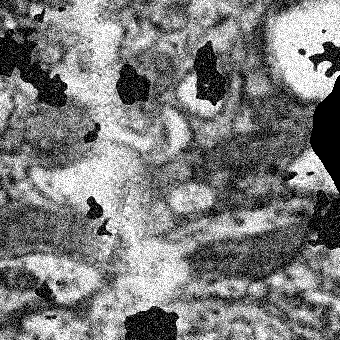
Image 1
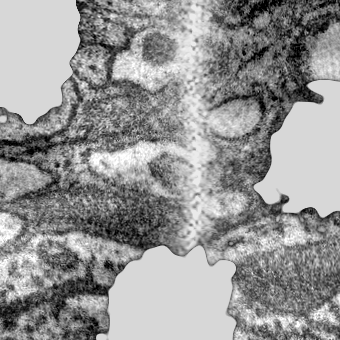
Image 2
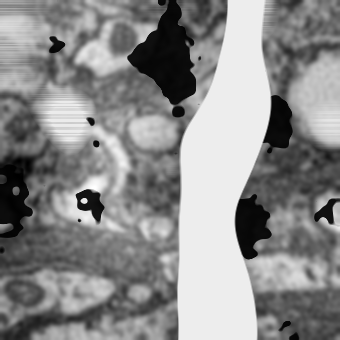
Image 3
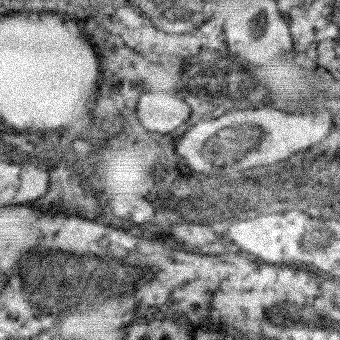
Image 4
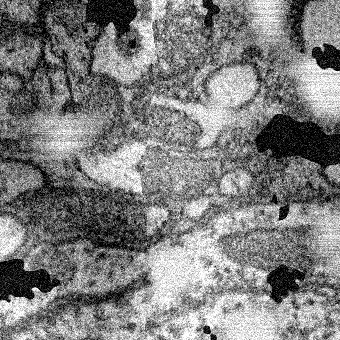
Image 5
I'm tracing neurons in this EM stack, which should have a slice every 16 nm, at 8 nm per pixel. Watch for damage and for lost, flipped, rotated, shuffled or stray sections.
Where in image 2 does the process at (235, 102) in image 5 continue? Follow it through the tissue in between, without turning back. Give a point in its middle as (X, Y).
(236, 120)

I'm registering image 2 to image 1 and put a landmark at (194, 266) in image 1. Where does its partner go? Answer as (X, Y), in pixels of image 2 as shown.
(244, 288)

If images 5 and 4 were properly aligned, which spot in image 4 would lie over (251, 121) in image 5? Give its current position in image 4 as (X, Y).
(147, 148)

